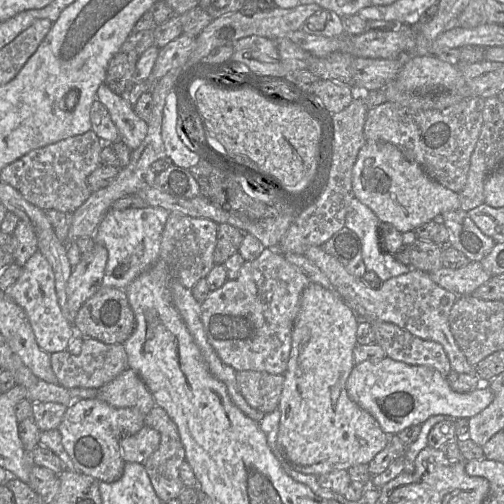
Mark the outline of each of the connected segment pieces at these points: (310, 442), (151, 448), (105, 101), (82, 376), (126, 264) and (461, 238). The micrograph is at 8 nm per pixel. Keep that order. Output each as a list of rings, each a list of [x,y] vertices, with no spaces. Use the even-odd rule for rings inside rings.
[[[310,283],[303,290],[278,404],[280,421],[277,449],[295,471],[320,476],[335,470],[347,470],[357,464],[368,465],[387,444],[388,435],[377,420],[354,403],[346,391],[346,381],[355,365],[353,351],[357,345],[358,322],[356,314],[340,296],[316,283]]]
[[[144,426],[137,433],[120,439],[121,457],[125,462],[144,462],[158,449],[160,433],[148,426]]]
[[[106,83],[99,86],[96,97],[107,109],[121,135],[121,141],[131,151],[135,150],[146,137],[148,123],[135,113],[126,96],[115,94]]]
[[[83,338],[79,355],[72,355],[64,350],[50,354],[50,361],[58,384],[66,389],[99,389],[129,368],[127,353],[123,344],[105,344],[92,338]]]
[[[162,207],[110,209],[95,233],[94,240],[107,250],[108,257],[102,284],[125,290],[140,274],[160,259],[161,236],[170,212]]]
[[[462,209],[444,212],[438,219],[446,226],[452,246],[470,261],[481,261],[496,244]]]

